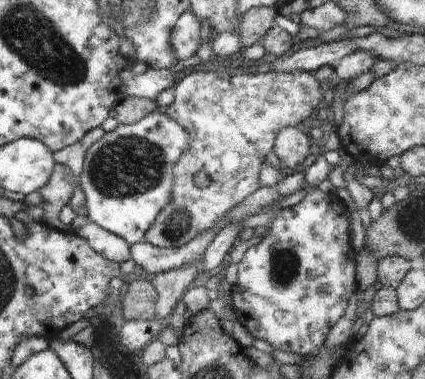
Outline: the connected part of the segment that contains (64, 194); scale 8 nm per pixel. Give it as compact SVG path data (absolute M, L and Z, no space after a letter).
M54 165L54 171L52 171L48 183L39 189L40 195L42 195L42 203L39 206L44 209L43 218L46 224L57 230L73 231L71 225L64 225L58 219L58 215L62 208L69 203L78 183L79 177L72 175L72 171L65 165Z

